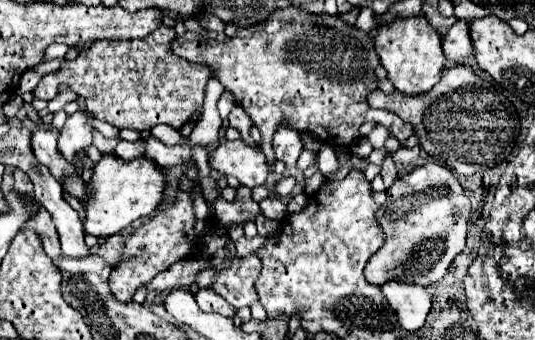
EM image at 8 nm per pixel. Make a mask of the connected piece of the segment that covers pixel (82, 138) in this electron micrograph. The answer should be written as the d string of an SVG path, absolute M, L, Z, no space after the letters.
M77 110L75 114L67 116L67 122L63 126L63 134L61 134L61 148L63 148L63 156L75 156L77 152L83 152L91 146L93 142L93 120L95 116L91 116L91 112L87 110Z

